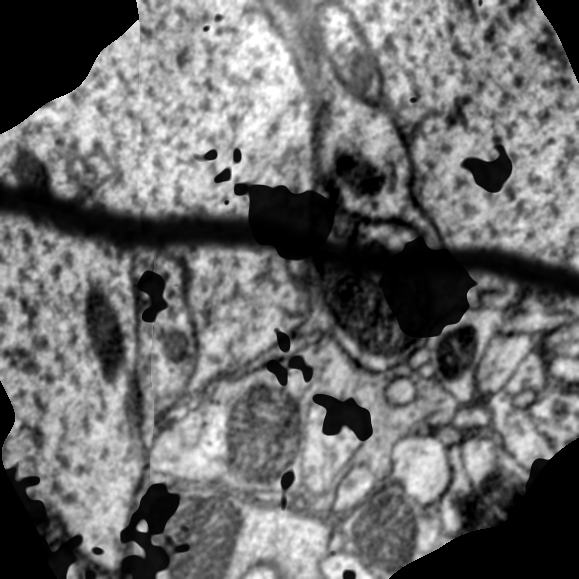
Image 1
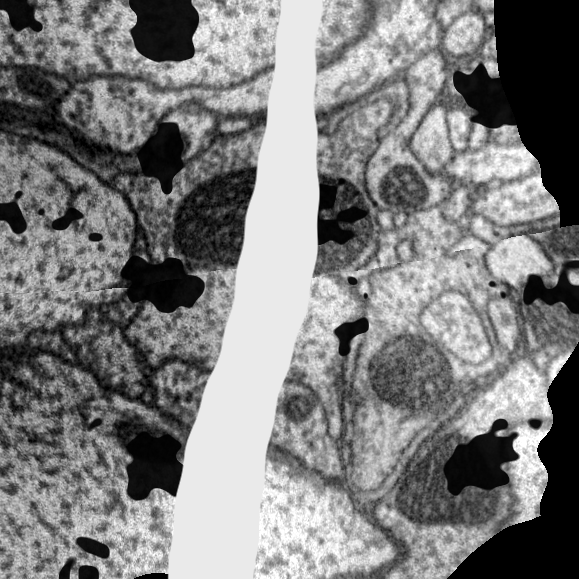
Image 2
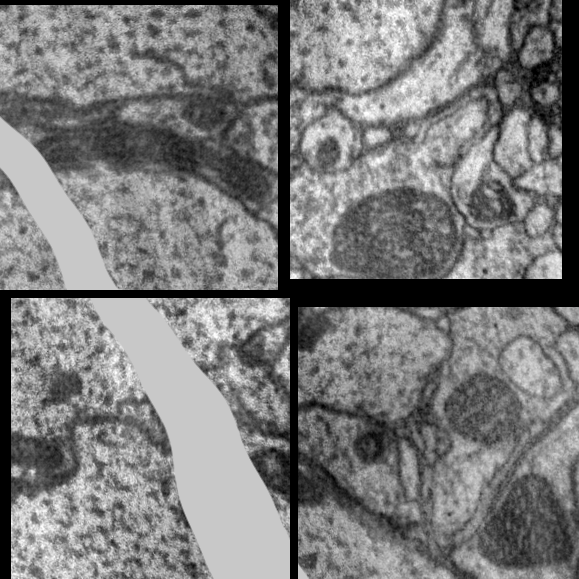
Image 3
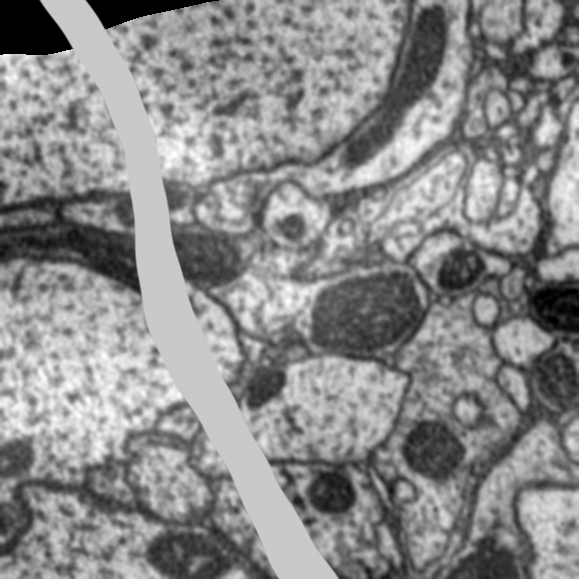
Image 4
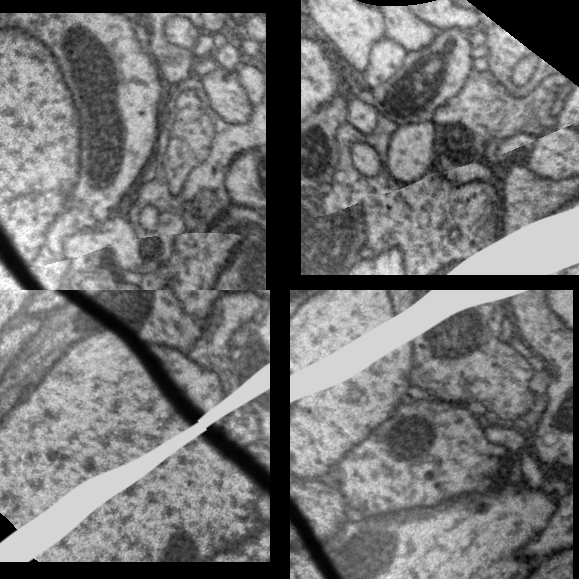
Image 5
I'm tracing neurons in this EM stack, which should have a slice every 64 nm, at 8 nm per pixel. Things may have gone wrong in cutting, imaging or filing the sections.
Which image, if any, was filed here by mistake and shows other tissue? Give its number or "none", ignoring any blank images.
none

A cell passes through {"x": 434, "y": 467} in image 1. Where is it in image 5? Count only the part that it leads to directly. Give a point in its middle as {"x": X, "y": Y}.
{"x": 411, "y": 153}

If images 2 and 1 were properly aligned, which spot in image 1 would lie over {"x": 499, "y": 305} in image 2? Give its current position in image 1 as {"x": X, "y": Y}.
{"x": 368, "y": 471}

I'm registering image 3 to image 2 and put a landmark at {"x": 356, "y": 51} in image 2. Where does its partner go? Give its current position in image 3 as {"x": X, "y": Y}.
{"x": 444, "y": 59}

